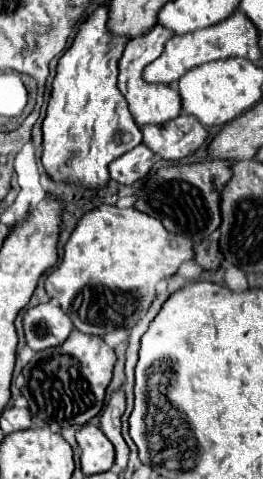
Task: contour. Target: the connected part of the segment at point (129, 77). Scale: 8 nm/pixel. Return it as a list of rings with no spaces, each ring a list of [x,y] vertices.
[[[155,24],[151,30],[147,30],[147,34],[139,36],[139,38],[131,38],[125,52],[123,52],[123,58],[119,60],[119,90],[127,98],[129,110],[131,110],[131,114],[133,114],[133,118],[139,126],[163,124],[163,122],[173,120],[181,114],[179,92],[177,92],[175,86],[159,86],[159,84],[143,82],[145,66],[163,52],[163,46],[171,36],[173,36],[171,30],[167,30],[165,26]]]

